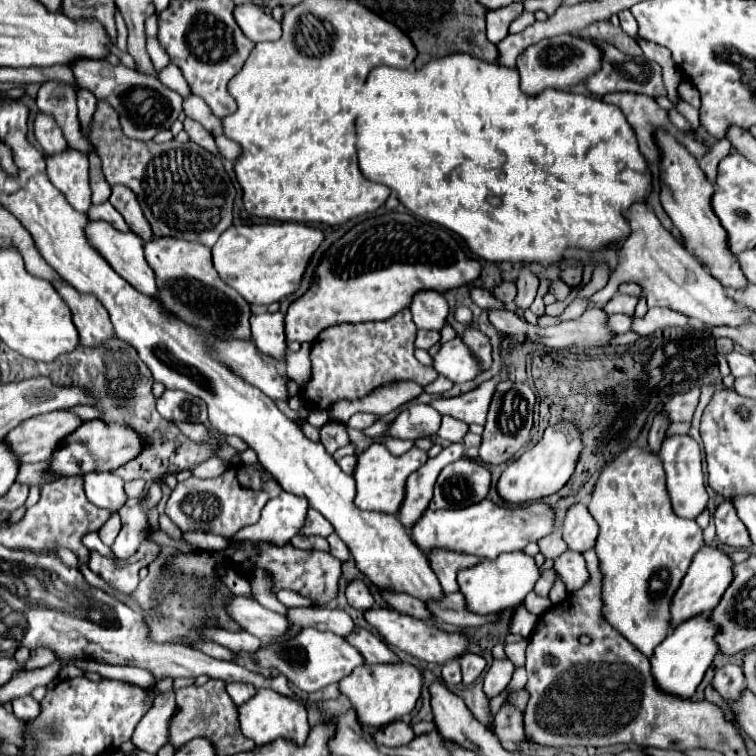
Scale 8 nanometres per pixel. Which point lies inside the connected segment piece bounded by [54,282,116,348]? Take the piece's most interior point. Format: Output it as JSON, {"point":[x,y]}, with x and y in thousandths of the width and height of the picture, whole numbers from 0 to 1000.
{"point":[124,431]}

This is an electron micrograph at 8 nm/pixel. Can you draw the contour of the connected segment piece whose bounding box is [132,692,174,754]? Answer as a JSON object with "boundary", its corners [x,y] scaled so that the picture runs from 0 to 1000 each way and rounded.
{"boundary":[[[212,915],[201,937],[183,955],[175,981],[198,997],[206,997],[220,984],[220,955],[228,939],[230,939],[230,915],[217,918]]]}

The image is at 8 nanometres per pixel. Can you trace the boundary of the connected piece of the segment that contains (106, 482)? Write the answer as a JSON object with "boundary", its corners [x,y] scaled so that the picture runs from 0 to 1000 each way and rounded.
{"boundary":[[[148,624],[114,627],[111,648],[114,648],[114,659],[124,669],[146,675],[146,677],[156,677],[169,661],[169,656],[164,651],[164,635]]]}

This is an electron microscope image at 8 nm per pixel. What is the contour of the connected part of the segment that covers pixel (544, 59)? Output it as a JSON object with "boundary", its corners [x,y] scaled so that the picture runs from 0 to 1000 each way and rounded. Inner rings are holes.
{"boundary":[[[738,45],[730,50],[720,50],[720,53],[704,58],[701,63],[696,63],[685,74],[683,90],[688,98],[690,122],[698,127],[712,127],[722,116],[751,119],[762,111],[772,111],[783,98],[796,93],[796,77],[799,77],[796,63],[770,48]]]}

